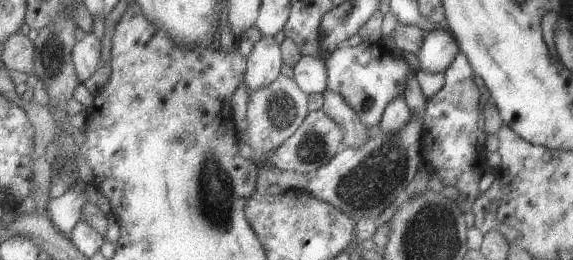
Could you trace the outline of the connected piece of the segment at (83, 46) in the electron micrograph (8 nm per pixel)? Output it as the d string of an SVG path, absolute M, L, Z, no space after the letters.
M92 32L77 41L73 56L77 74L80 82L89 80L101 66L101 39L94 36Z

